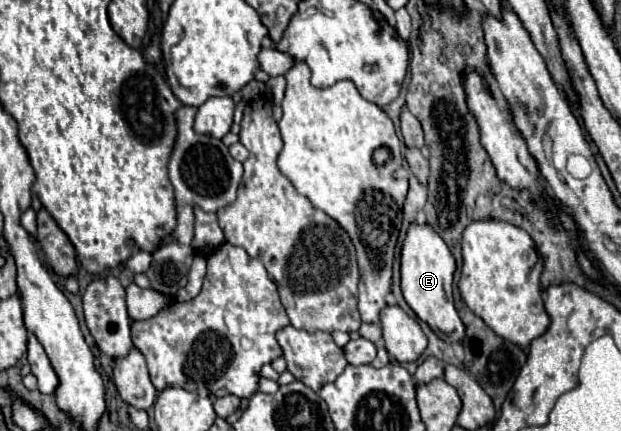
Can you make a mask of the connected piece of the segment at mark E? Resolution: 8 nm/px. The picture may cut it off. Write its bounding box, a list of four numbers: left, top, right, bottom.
[401,224,465,344]

